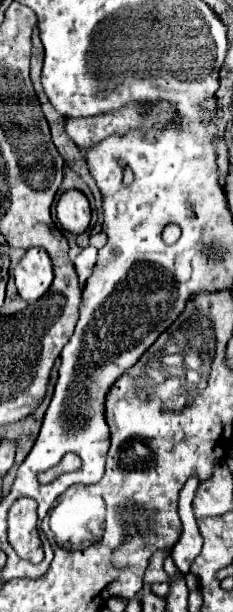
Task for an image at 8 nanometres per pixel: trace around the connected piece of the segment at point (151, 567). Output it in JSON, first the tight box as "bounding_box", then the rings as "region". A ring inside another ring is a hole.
{"bounding_box":[143,550,171,585],"region":[[[171,550],[156,551],[149,560],[148,568],[144,574],[143,585],[170,582],[170,577],[164,572],[163,561],[171,554]]]}

